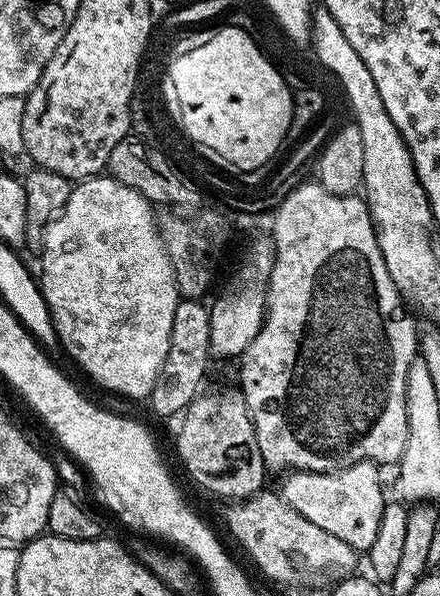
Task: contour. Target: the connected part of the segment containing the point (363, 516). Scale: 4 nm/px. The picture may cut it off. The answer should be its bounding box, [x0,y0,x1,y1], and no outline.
[280,462,388,552]

